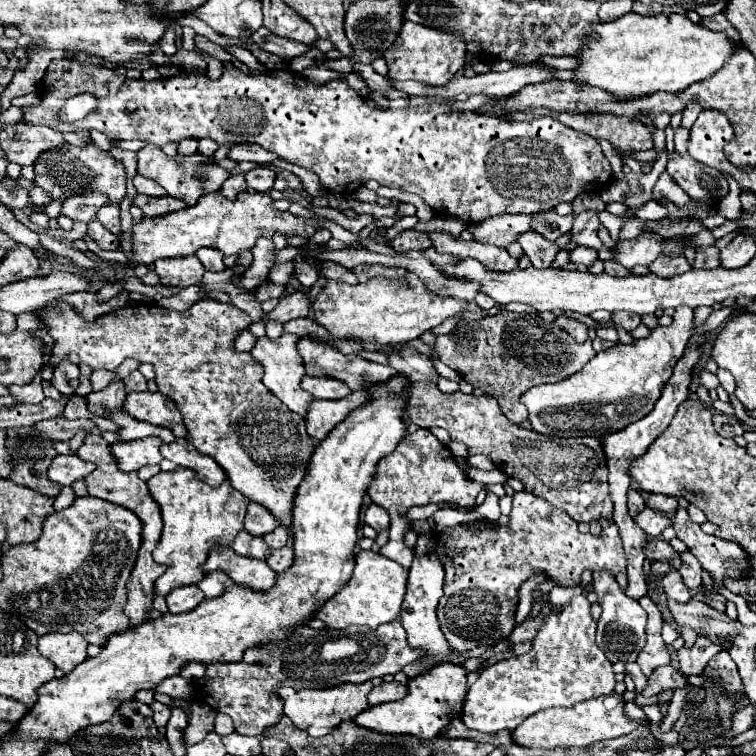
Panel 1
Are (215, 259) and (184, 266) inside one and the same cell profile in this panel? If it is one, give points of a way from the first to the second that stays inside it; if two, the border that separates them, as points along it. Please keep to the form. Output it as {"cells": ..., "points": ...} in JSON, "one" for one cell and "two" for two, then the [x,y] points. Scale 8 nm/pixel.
{"cells":"two","points":[[195,254],[199,258],[199,261],[201,261],[203,267],[205,267],[206,270]]}

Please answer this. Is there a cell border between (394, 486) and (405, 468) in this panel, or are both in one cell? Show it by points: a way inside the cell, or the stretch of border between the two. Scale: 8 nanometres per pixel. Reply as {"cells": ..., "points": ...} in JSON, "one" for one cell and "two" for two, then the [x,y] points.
{"cells":"one","points":[[404,478]]}

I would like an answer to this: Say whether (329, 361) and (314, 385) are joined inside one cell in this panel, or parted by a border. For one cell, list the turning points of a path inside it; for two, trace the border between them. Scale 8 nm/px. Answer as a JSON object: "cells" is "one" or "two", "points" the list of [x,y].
{"cells":"two","points":[[306,375],[315,377],[327,376],[328,378],[339,380],[340,382],[345,383],[345,385],[348,385],[351,388],[352,392]]}

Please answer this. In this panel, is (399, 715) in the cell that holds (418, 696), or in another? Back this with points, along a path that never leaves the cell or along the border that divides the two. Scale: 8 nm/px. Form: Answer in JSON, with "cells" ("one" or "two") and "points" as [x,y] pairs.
{"cells":"one","points":[[410,709]]}

